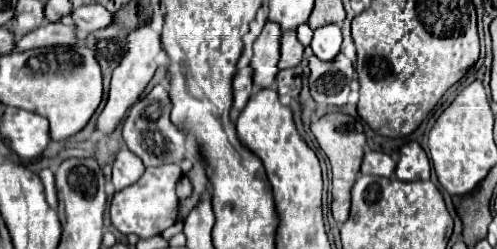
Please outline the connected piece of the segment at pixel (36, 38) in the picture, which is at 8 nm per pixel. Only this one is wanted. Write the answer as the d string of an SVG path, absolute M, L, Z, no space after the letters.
M56 21L56 23L44 23L40 29L26 35L24 39L20 39L18 49L26 51L26 49L38 49L38 47L76 45L76 43L78 43L78 35L76 35L74 25Z

